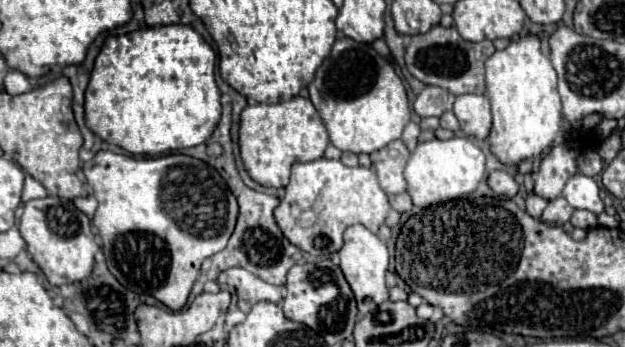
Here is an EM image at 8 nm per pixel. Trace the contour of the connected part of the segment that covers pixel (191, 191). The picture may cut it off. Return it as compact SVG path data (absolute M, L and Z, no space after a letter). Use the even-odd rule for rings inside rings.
M99 151L83 165L83 173L99 201L93 225L101 235L103 253L113 277L135 293L153 295L169 309L183 309L201 263L219 253L235 229L237 199L223 177L217 173L215 181L215 169L211 165L187 155L127 157L111 151Z

